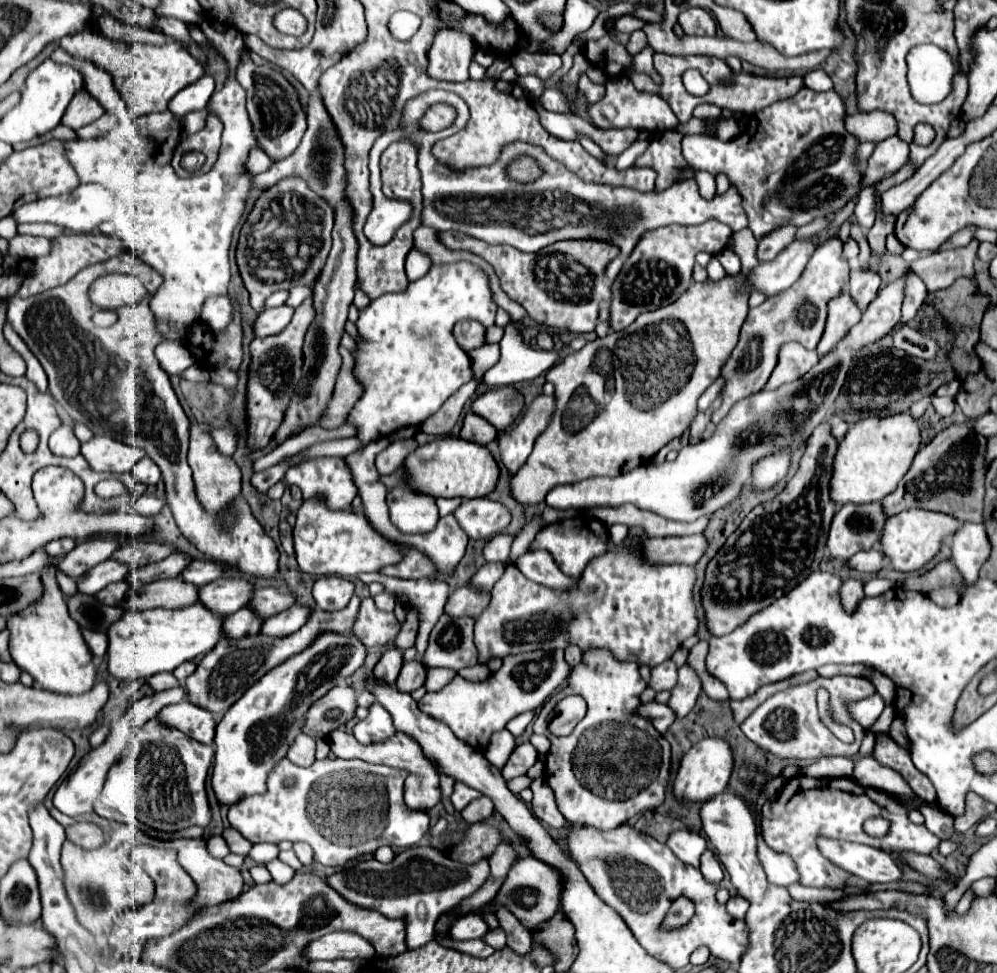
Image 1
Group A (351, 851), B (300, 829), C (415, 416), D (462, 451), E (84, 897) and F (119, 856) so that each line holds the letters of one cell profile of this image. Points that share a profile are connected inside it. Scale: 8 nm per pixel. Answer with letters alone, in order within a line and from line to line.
A B
C
D
E F

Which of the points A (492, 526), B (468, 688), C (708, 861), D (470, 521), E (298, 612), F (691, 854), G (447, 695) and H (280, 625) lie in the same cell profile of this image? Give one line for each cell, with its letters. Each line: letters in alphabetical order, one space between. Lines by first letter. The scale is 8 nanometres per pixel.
A D
B G
C
E H
F

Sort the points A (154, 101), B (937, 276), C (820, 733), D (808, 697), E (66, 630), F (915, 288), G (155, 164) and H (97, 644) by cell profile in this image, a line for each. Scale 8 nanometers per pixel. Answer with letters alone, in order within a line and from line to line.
A
B
C D
E
F
G
H

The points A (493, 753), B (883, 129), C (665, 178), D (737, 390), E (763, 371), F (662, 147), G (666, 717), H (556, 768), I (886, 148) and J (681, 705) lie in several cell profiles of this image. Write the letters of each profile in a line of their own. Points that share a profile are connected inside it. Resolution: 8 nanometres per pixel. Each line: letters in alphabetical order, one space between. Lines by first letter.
A
B
C F
D E
G
H
I
J

